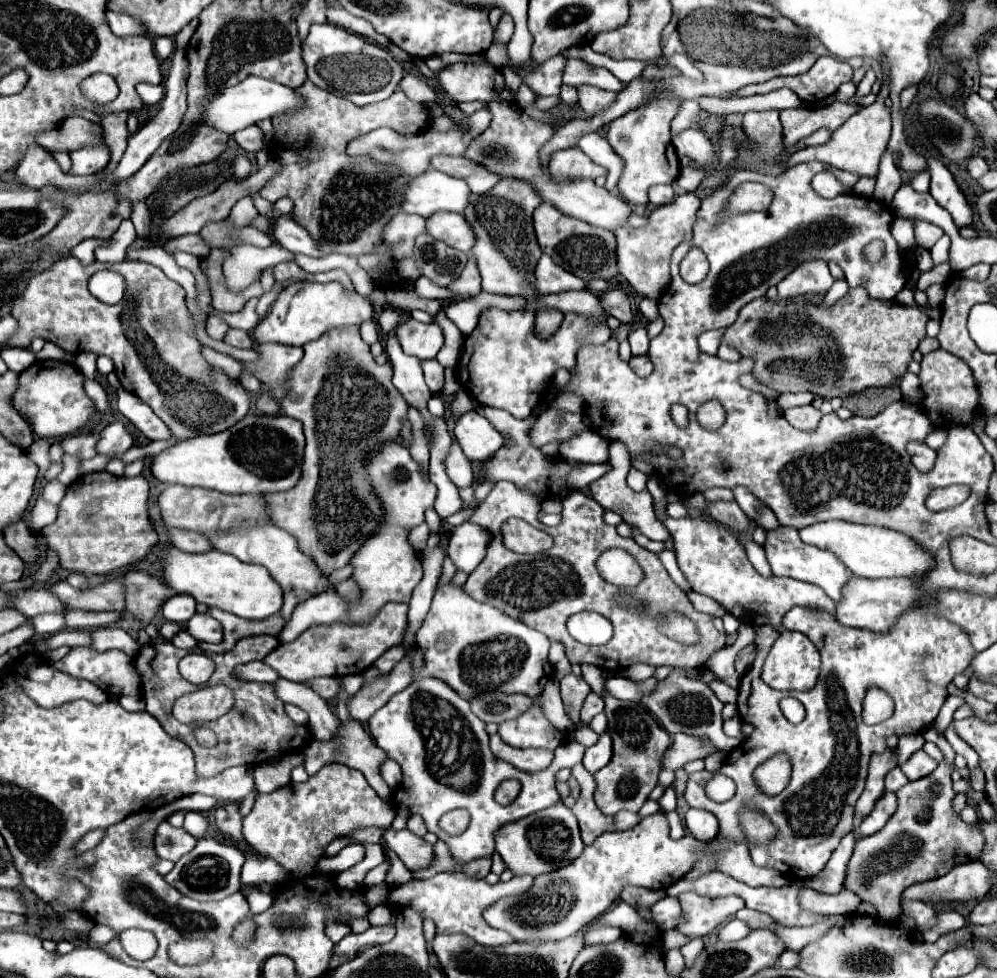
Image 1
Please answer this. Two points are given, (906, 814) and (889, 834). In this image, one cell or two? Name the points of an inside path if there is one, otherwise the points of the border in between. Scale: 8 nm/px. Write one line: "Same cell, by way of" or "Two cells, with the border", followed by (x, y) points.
Same cell, by way of (894, 821)

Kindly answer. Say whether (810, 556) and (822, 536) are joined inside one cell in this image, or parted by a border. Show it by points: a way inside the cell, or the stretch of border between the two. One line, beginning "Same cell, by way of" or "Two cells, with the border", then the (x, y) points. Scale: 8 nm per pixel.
Two cells, with the border (798, 531), (801, 540), (805, 544), (810, 544), (821, 550), (828, 550), (836, 554), (842, 565), (845, 565), (852, 572), (852, 575)

